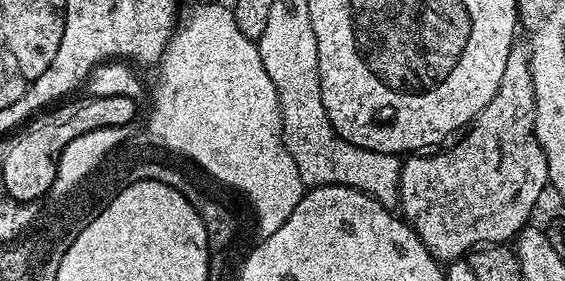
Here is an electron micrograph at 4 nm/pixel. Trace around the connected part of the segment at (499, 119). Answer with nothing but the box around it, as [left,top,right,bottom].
[399,49,548,261]

